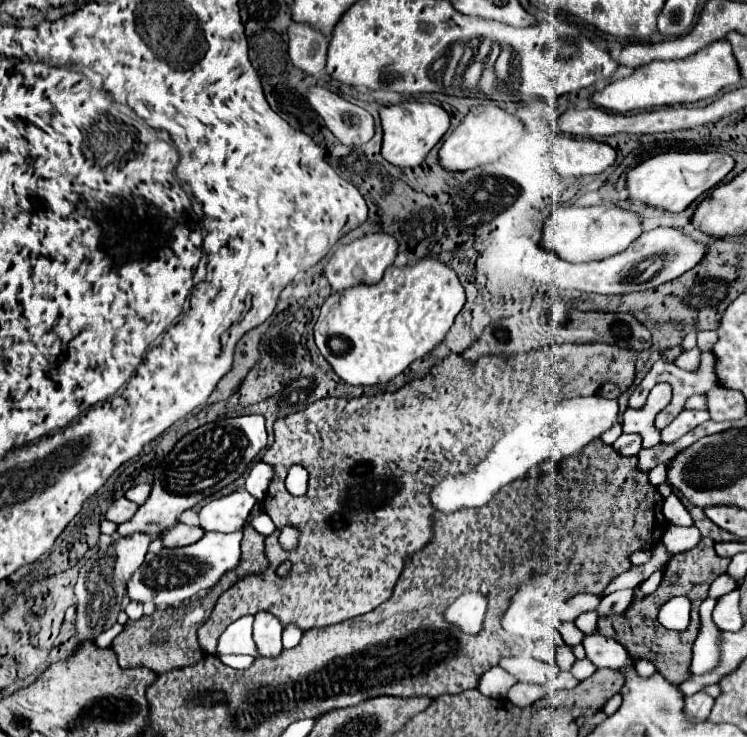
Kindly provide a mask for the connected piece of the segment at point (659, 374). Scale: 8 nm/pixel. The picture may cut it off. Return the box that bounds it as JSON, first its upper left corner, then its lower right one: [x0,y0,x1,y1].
[629,353,715,429]

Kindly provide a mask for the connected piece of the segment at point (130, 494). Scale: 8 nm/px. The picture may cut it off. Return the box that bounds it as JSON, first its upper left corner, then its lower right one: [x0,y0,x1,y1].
[125,485,151,505]

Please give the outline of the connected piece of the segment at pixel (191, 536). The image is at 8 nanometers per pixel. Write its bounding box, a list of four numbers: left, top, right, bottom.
[161,523,203,549]

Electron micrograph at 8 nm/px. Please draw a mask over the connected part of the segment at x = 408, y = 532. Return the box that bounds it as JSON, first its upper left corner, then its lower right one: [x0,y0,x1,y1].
[197,345,635,655]

